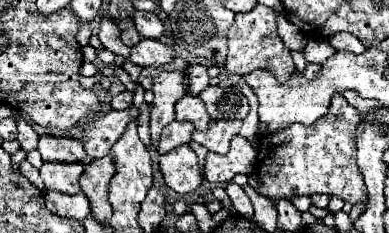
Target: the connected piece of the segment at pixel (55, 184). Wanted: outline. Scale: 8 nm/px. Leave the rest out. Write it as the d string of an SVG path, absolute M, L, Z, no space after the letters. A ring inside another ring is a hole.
M45 162L41 168L41 178L47 190L55 190L61 194L77 194L81 192L79 176L85 164L63 164L63 162Z

